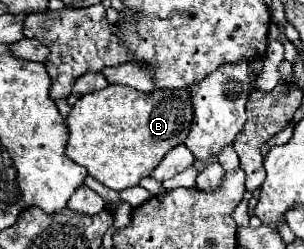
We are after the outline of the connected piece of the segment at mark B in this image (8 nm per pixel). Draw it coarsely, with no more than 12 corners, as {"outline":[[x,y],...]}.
{"outline":[[187,89],[79,97],[65,155],[105,187],[185,141]]}

